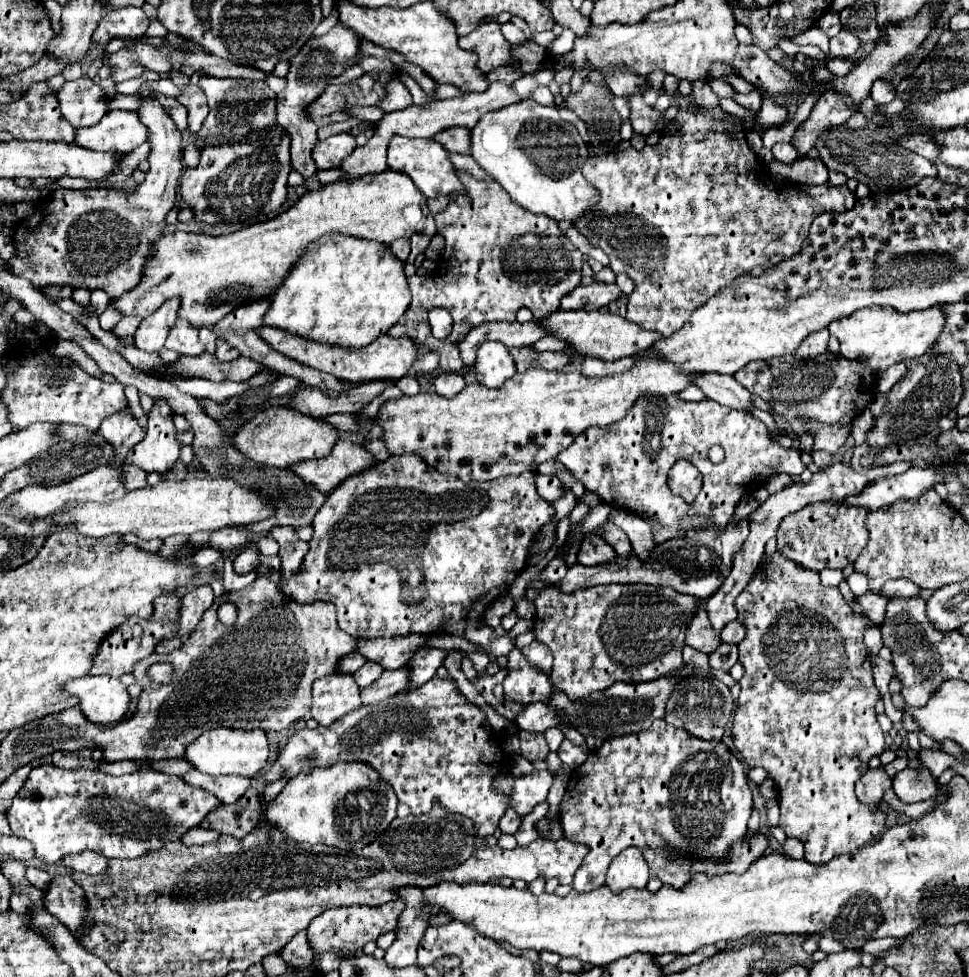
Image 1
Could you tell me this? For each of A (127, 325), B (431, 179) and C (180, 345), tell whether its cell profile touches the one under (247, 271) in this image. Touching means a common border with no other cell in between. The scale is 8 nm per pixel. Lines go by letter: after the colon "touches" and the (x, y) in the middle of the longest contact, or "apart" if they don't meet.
A: touches (134, 316)
B: touches (411, 181)
C: touches (189, 321)

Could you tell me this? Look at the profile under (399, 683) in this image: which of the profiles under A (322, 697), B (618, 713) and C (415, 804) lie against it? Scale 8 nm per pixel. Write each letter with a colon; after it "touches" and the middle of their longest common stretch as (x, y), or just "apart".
A: touches (360, 697)
B: apart
C: touches (385, 698)

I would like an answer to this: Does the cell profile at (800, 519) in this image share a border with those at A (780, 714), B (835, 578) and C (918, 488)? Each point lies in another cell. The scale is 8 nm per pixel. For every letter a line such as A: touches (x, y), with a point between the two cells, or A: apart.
A: touches (797, 562)
B: touches (831, 568)
C: touches (856, 505)

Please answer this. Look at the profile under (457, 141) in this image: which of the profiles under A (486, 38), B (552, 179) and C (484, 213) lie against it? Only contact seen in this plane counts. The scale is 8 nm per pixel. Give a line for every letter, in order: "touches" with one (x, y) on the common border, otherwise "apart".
A: apart
B: touches (469, 141)
C: apart

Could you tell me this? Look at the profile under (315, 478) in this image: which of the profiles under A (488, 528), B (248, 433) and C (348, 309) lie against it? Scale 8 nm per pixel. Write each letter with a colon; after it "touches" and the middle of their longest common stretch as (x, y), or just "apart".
A: touches (352, 476)
B: touches (315, 458)
C: apart

